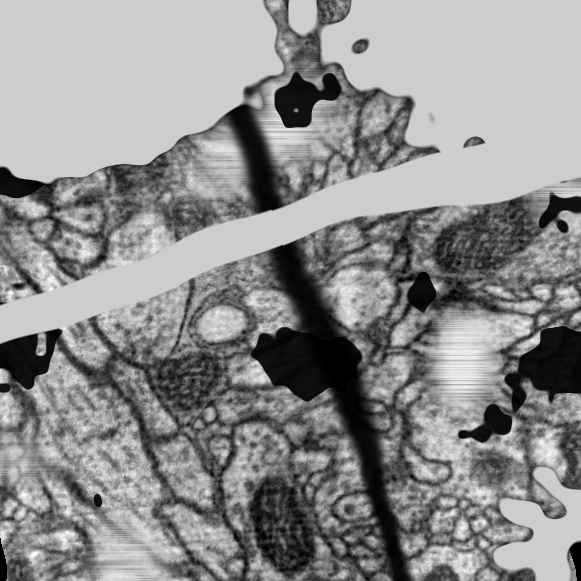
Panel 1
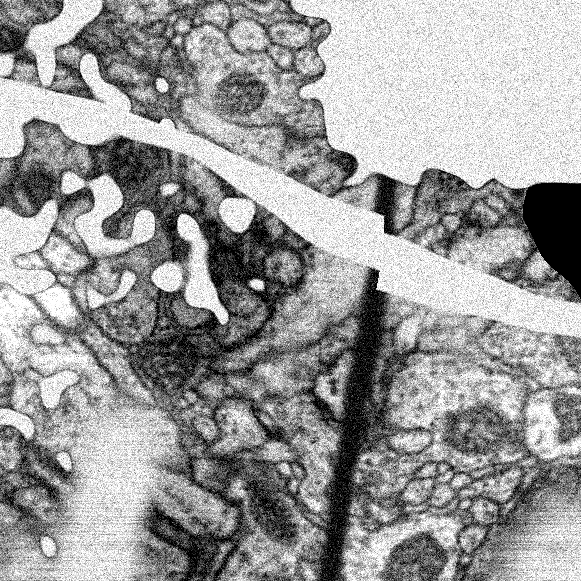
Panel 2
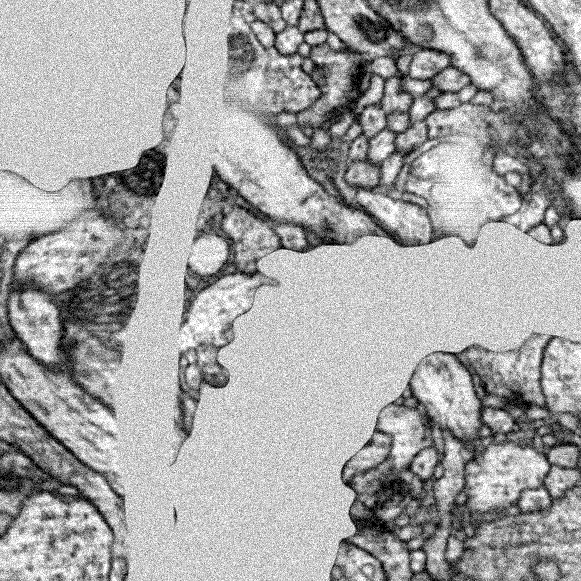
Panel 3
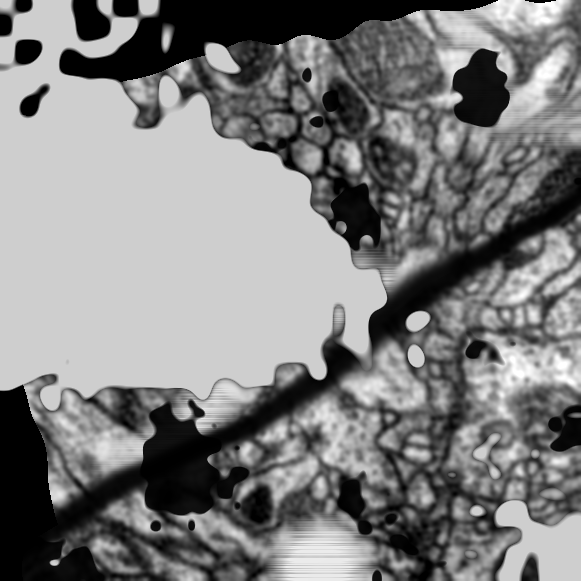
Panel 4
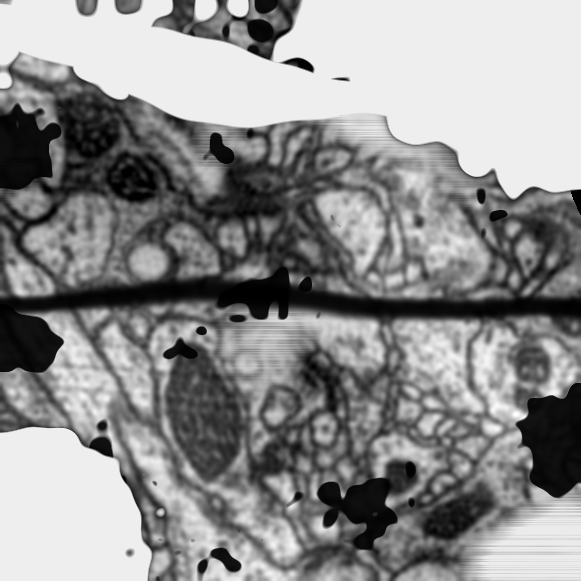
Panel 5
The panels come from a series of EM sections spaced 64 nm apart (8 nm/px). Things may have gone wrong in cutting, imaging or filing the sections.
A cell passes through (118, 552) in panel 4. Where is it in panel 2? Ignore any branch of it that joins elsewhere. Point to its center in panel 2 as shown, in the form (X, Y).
(38, 502)

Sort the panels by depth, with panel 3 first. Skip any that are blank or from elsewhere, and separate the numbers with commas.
3, 5, 1, 2, 4

